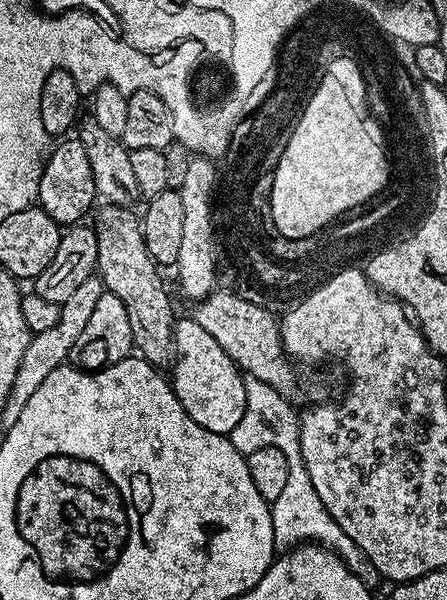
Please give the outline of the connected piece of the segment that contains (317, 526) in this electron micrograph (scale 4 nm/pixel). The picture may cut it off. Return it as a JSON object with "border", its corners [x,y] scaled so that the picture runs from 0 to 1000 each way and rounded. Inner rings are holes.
{"border":[[[555,625],[546,627],[544,637],[548,692],[539,692],[539,705],[530,705],[530,712],[521,712],[512,723],[521,745],[530,745],[530,752],[546,758],[584,745],[620,745],[620,752],[629,752],[629,758],[638,758],[647,772],[647,798],[638,803],[638,818],[629,818],[629,825],[620,825],[620,832],[604,837],[617,910],[640,918],[664,908],[702,905],[723,910],[725,915],[743,915],[810,968],[828,970],[841,960],[839,947],[803,917],[799,905],[790,905],[790,898],[781,898],[781,892],[772,892],[772,885],[754,878],[745,858],[727,852],[727,838],[718,838],[709,818],[700,818],[700,798],[691,798],[691,785],[682,785],[678,762],[669,755],[671,690],[664,682],[660,688],[658,678],[651,677],[653,670],[620,652],[611,652],[602,638],[584,638],[584,632]]]}

